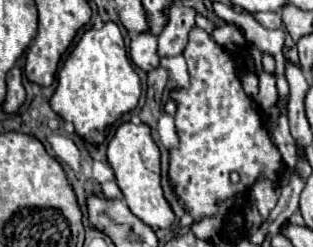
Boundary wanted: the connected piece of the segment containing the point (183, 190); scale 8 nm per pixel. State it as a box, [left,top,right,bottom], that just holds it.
[169,26,285,222]

